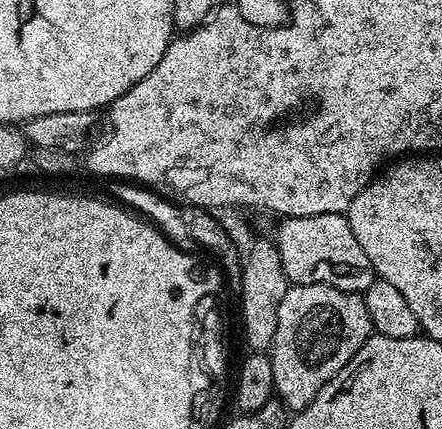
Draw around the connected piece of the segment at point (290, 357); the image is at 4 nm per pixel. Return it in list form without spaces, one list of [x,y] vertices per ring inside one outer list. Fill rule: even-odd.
[[[321,283],[289,286],[286,297],[282,297],[282,305],[278,305],[278,329],[274,329],[270,348],[275,398],[289,412],[306,409],[306,405],[318,397],[318,389],[348,364],[373,331],[363,294]]]

